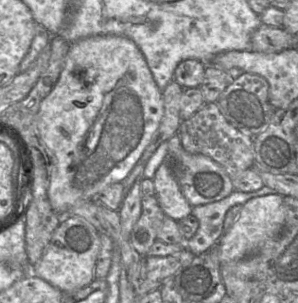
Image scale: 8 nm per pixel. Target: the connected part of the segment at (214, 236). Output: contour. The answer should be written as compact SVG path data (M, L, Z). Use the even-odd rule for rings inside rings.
M233 191L229 196L208 204L192 206L191 214L199 222L193 237L182 243L195 256L217 244L224 234L223 223L227 211L235 205L243 205L255 197L253 192Z

